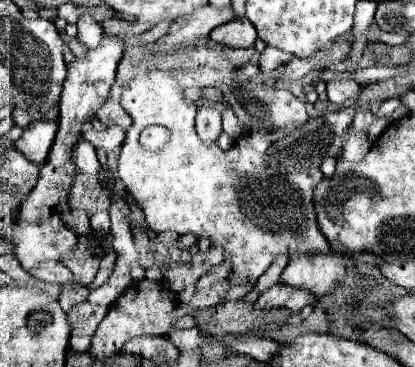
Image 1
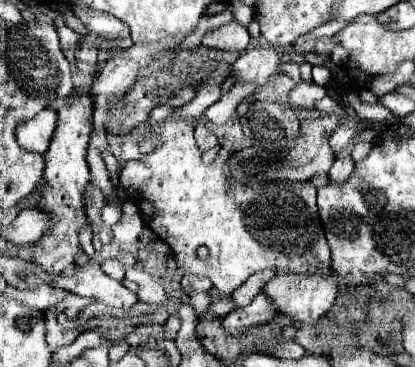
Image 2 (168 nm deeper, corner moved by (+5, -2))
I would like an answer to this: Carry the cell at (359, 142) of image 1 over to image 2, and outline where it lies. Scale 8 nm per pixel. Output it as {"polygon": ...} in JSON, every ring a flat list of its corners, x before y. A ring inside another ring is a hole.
{"polygon":[[345,153,337,155,333,167,329,169,331,183,343,183,343,181,347,181,351,177,351,173,353,173,353,167,355,167,355,163,353,163,351,155,345,155]]}

